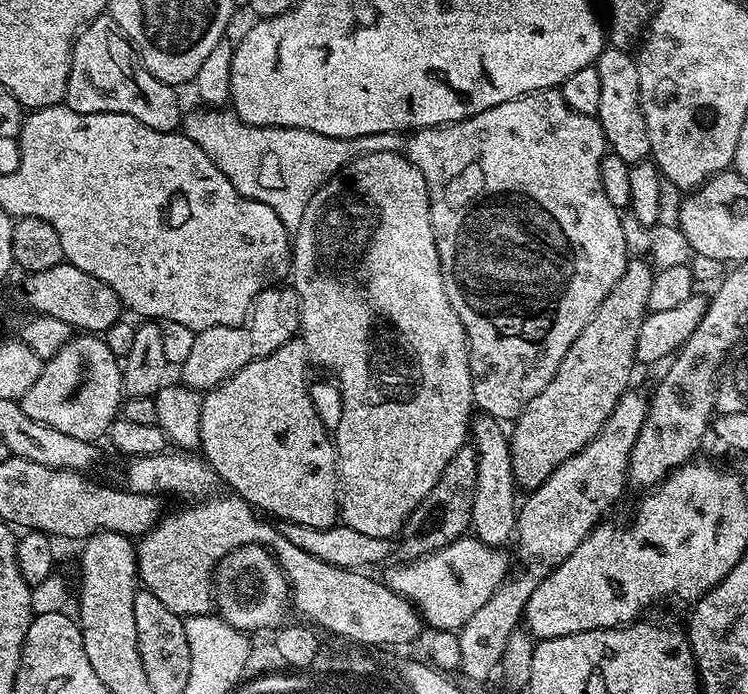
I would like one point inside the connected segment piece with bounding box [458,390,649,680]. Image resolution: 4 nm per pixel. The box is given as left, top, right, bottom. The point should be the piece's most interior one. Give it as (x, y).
(554, 519)

